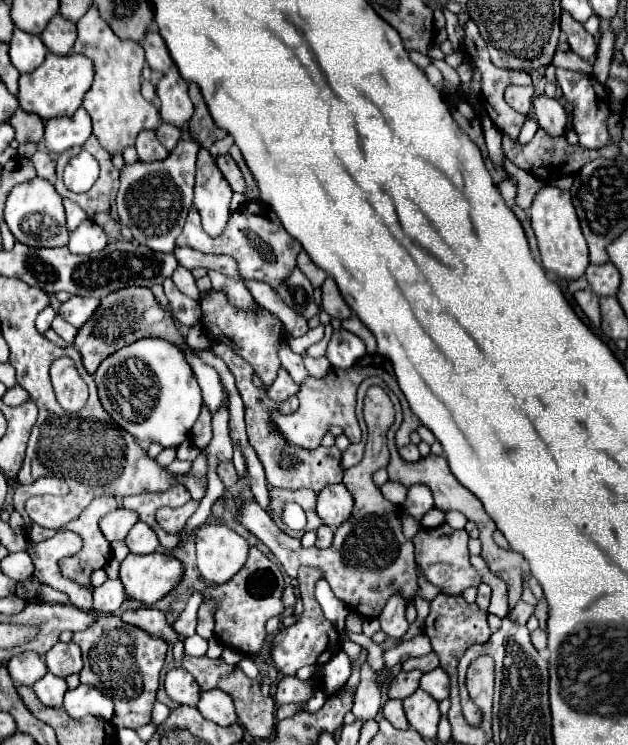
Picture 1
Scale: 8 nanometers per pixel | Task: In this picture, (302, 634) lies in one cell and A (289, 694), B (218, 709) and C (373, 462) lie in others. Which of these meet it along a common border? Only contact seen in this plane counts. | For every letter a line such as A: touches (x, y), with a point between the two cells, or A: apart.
A: touches (287, 674)
B: apart
C: touches (313, 567)

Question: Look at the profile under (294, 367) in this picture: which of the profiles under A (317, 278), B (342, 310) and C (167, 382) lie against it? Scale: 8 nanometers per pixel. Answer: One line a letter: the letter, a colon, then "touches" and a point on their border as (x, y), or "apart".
A: apart
B: apart
C: apart

